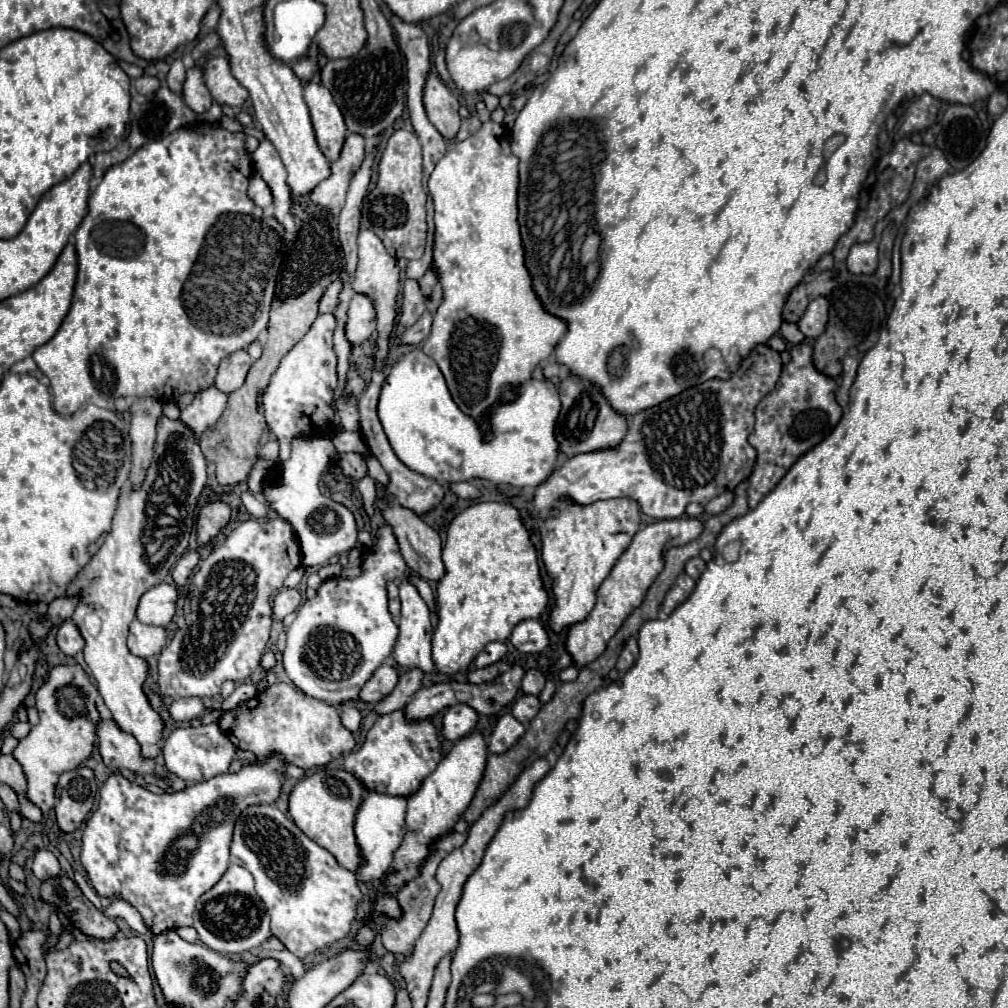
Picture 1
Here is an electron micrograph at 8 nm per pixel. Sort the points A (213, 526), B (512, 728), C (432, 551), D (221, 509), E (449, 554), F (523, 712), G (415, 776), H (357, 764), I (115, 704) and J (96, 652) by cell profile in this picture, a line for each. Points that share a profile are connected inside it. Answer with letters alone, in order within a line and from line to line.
A D
B
C
E
F
G H
I J

